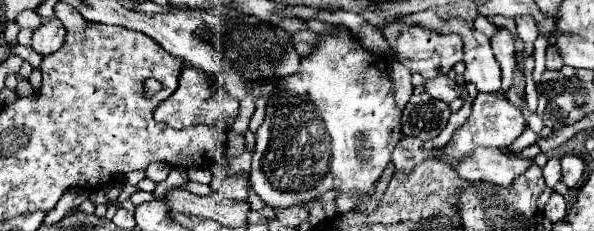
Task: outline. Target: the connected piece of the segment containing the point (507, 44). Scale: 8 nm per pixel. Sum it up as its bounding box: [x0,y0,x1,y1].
[491,28,517,88]

